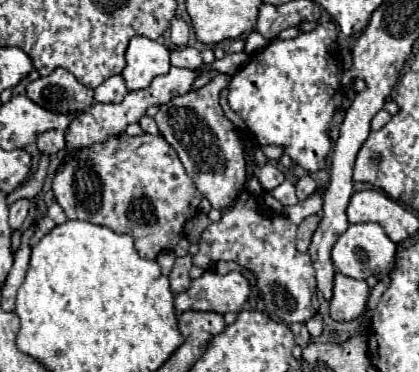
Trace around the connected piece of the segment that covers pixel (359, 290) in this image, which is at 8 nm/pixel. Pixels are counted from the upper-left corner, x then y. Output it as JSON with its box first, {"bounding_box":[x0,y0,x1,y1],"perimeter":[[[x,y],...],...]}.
{"bounding_box":[330,274,368,322],"perimeter":[[[336,274],[334,278],[334,296],[330,300],[330,316],[338,322],[356,320],[368,302],[368,284],[364,280],[354,280],[344,274]]]}

